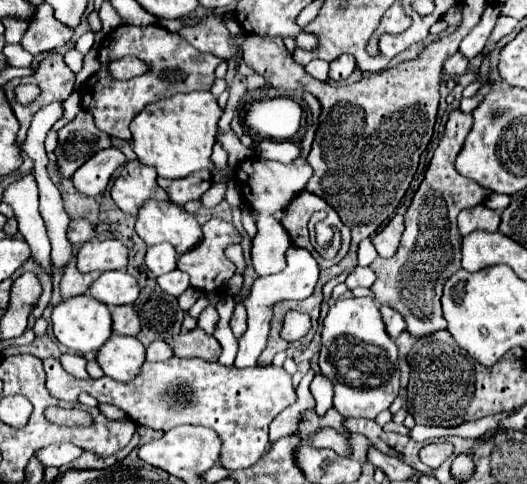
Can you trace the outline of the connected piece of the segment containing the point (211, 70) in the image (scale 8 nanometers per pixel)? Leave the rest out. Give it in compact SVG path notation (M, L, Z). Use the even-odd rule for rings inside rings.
M127 23L119 25L105 37L105 41L101 43L101 49L99 49L99 59L101 59L103 67L79 87L81 105L85 111L89 111L93 115L95 125L101 131L105 131L109 137L119 137L125 141L131 141L131 131L129 131L131 119L147 103L171 97L175 93L191 93L191 91L211 89L211 85L215 81L215 69L221 63L219 57L197 51L193 45L189 45L187 39L183 39L179 33L167 31L165 27L159 27L159 25L135 27L135 25L127 25ZM125 55L147 57L151 71L143 77L135 77L129 81L113 79L107 65Z

